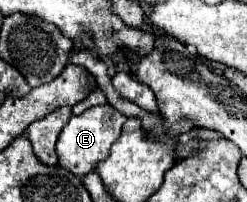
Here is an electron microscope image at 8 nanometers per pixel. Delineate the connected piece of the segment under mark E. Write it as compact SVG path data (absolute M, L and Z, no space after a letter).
M100 105L100 107L90 107L80 115L70 117L70 121L64 125L58 143L56 143L56 153L58 153L58 165L62 169L72 171L78 177L86 177L94 165L102 159L106 159L110 147L114 141L120 137L120 127L126 123L126 117L118 113L112 105Z

